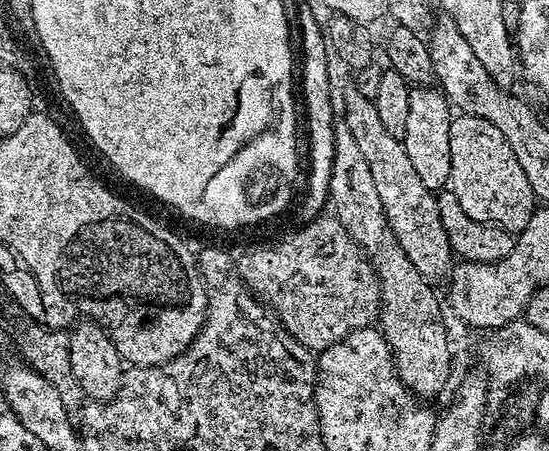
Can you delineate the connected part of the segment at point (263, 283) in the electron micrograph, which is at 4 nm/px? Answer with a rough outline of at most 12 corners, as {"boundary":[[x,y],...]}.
{"boundary":[[336,216],[236,258],[310,351],[368,329],[377,272]]}

